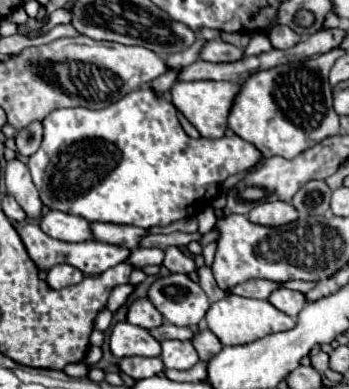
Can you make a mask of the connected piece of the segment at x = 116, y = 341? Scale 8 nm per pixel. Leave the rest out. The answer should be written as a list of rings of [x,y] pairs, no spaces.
[[[117,323],[111,333],[111,353],[115,357],[159,357],[161,343],[143,327]]]

